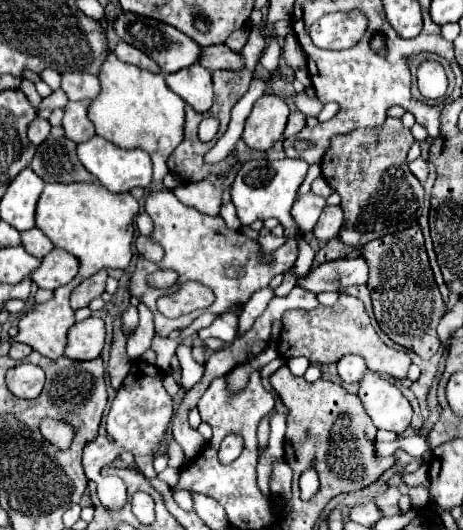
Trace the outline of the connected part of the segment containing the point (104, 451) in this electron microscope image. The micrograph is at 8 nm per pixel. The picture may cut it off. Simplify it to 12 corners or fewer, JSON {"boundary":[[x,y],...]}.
{"boundary":[[136,360],[106,418],[110,442],[82,465],[106,510],[127,503],[117,476],[100,474],[122,452],[154,480],[172,398],[162,372]]}

